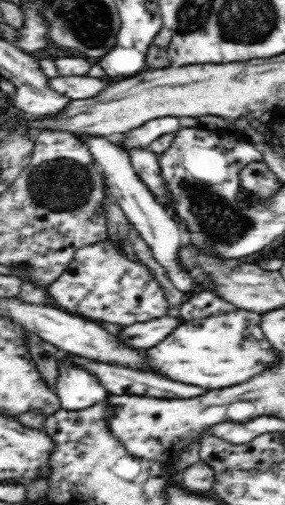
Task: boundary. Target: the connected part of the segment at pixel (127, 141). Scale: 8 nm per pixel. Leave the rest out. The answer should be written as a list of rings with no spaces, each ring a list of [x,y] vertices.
[[[177,117],[155,118],[140,128],[123,134],[119,144],[127,151],[137,147],[147,149],[156,138],[167,134],[176,134],[181,128]]]

